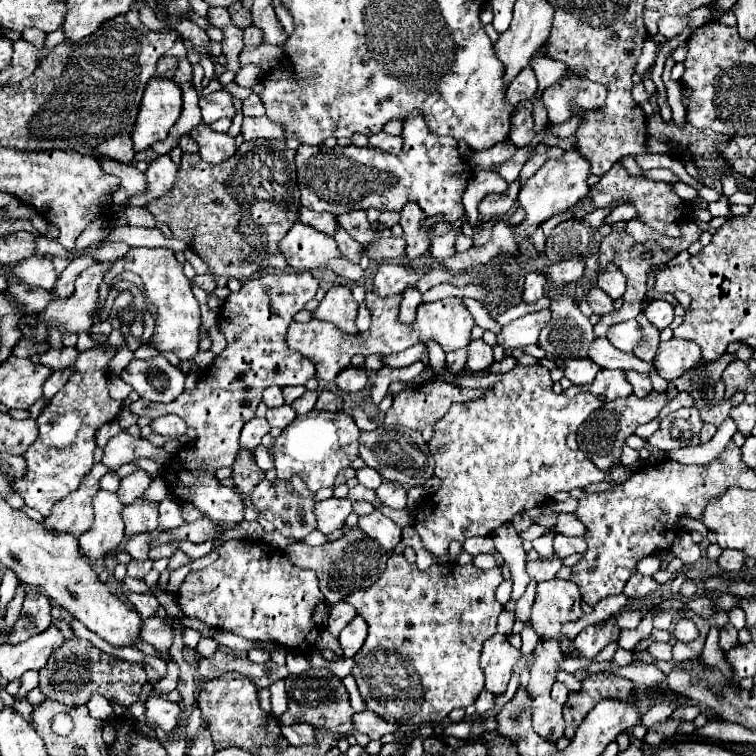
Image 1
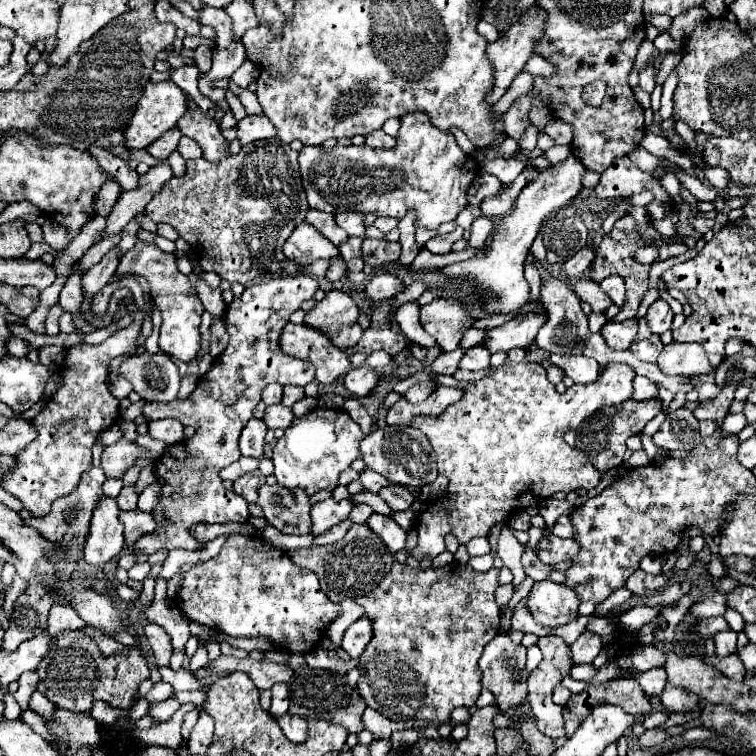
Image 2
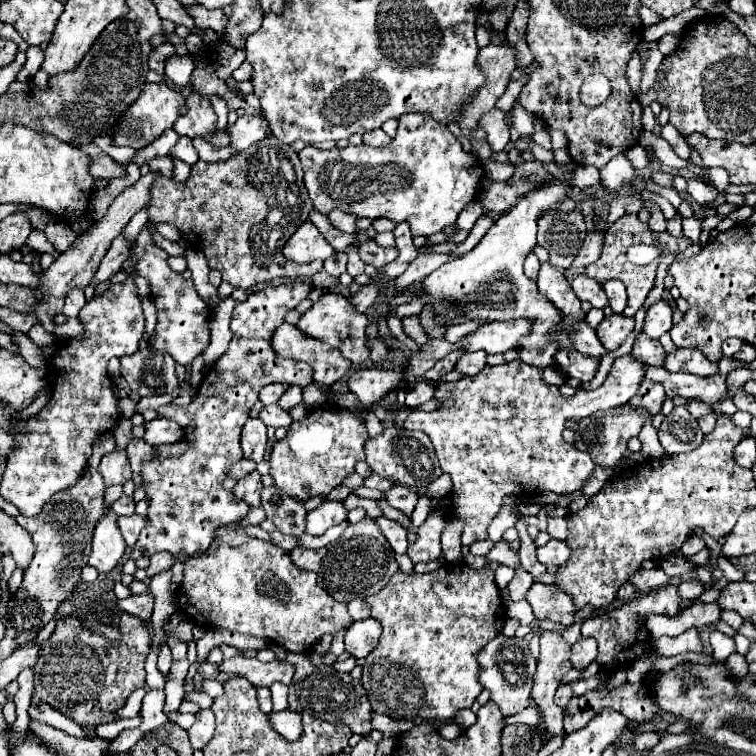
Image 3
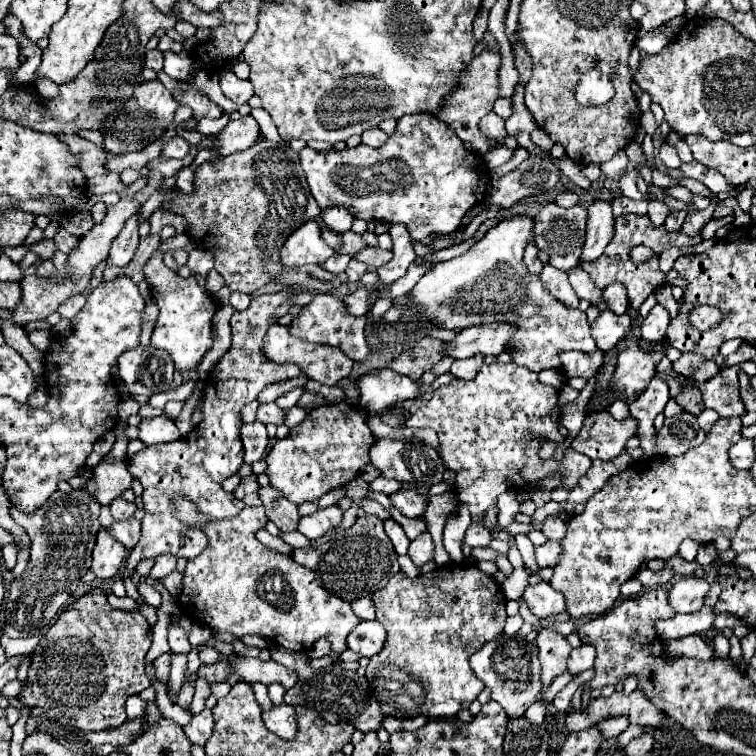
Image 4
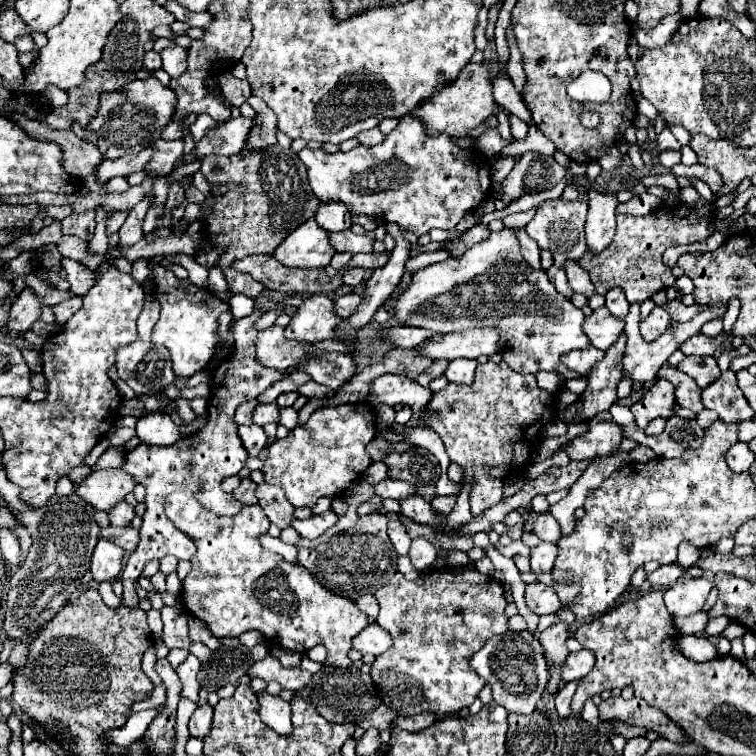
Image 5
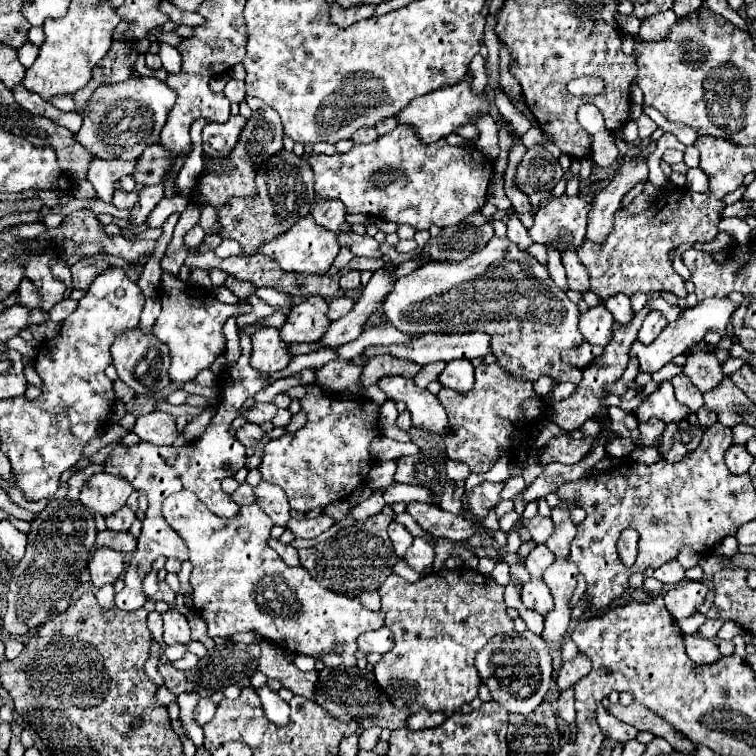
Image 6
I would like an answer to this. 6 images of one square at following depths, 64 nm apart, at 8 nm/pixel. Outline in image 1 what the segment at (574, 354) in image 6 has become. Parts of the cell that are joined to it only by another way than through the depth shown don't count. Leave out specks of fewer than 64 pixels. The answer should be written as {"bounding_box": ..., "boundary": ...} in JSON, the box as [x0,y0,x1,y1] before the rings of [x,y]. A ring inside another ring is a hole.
{"bounding_box":[564,358,600,384],"boundary":[[[572,358],[564,362],[564,374],[572,384],[590,384],[598,370],[600,366],[588,358]]]}

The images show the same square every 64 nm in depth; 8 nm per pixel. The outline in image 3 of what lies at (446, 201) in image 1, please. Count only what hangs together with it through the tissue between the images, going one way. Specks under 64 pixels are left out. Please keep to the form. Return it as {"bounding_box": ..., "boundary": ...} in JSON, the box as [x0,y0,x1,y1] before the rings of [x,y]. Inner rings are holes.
{"bounding_box":[300,112,486,236],"boundary":[[[418,112],[402,116],[402,124],[388,146],[372,148],[360,144],[332,150],[306,146],[300,150],[300,162],[304,170],[304,184],[318,212],[328,214],[332,208],[340,208],[344,212],[356,214],[358,218],[388,218],[394,224],[408,222],[412,236],[430,236],[444,232],[448,226],[456,226],[460,212],[478,198],[480,180],[486,176],[484,164],[474,154],[462,150],[460,140],[448,130],[446,124],[440,124],[432,116]]]}

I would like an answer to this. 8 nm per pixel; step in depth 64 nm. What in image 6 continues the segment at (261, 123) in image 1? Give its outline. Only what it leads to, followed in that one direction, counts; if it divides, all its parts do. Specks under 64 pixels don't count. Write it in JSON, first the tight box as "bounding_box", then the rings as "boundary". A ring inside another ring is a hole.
{"bounding_box":[202,116,246,158],"boundary":[[[230,116],[224,124],[206,124],[202,132],[202,146],[204,154],[218,158],[228,156],[228,152],[234,148],[240,130],[244,128],[246,120],[242,116]]]}

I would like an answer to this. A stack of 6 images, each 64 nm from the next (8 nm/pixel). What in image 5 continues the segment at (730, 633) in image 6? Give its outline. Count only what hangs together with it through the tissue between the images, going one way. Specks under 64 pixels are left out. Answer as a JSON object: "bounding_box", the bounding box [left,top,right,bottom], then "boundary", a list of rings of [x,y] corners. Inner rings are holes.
{"bounding_box":[722,622,746,640],"boundary":[[[730,622],[730,624],[726,626],[726,630],[722,632],[722,636],[724,636],[724,638],[728,638],[728,640],[742,638],[744,634],[746,634],[746,628],[744,628],[742,624],[736,624],[736,622]]]}

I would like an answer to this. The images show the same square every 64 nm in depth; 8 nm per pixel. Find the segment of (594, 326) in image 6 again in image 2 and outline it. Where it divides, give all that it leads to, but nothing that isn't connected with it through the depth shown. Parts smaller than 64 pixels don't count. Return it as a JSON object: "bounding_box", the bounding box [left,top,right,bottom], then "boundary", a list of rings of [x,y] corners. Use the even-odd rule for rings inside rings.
{"bounding_box":[600,318,638,350],"boundary":[[[630,318],[630,320],[624,320],[624,322],[606,322],[600,330],[600,334],[604,336],[606,344],[612,348],[612,350],[628,350],[630,344],[634,342],[636,338],[636,330],[638,330],[638,324],[636,324],[636,318]]]}

